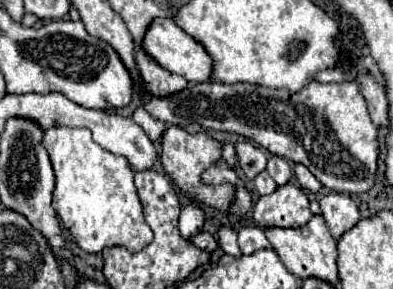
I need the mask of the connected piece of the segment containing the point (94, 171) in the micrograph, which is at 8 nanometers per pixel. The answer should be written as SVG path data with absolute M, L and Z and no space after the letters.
M84 127L46 129L42 143L56 173L52 207L80 249L86 253L102 253L106 247L122 245L136 253L152 241L152 229L144 221L142 205L136 195L134 169L126 157L116 157L102 149Z

